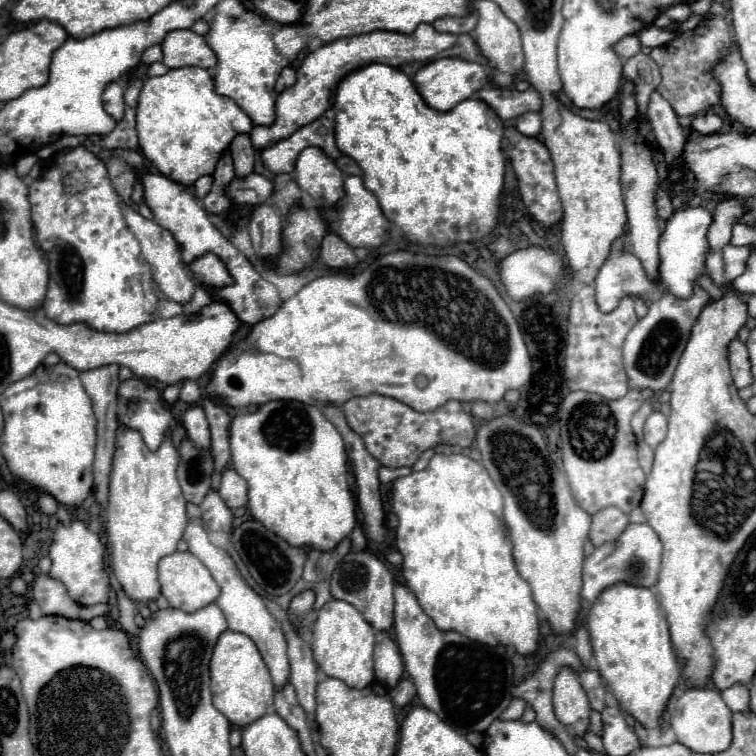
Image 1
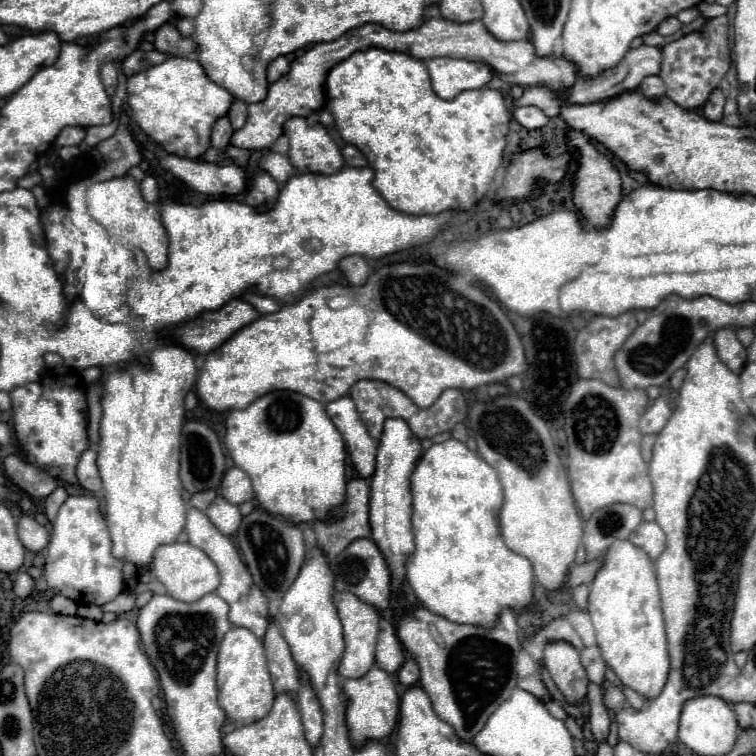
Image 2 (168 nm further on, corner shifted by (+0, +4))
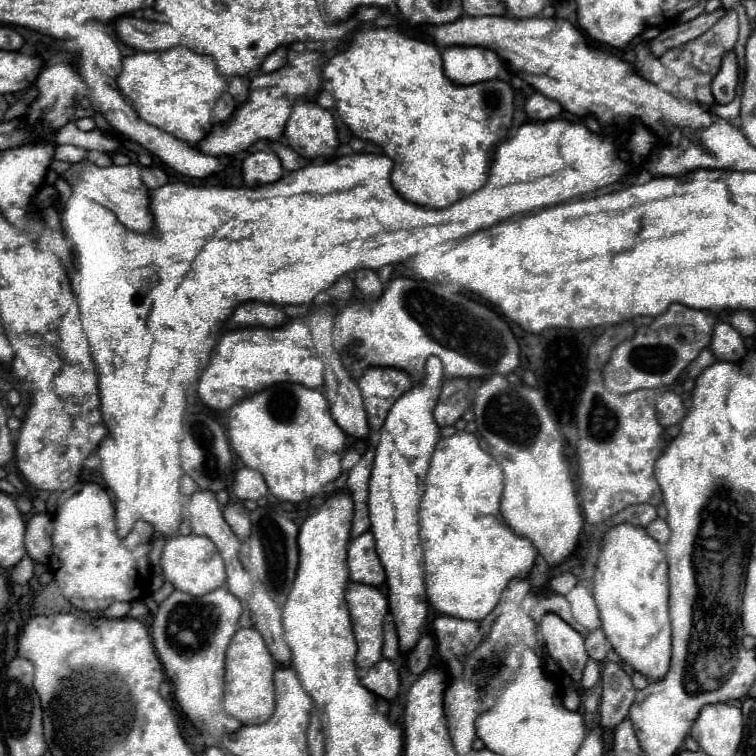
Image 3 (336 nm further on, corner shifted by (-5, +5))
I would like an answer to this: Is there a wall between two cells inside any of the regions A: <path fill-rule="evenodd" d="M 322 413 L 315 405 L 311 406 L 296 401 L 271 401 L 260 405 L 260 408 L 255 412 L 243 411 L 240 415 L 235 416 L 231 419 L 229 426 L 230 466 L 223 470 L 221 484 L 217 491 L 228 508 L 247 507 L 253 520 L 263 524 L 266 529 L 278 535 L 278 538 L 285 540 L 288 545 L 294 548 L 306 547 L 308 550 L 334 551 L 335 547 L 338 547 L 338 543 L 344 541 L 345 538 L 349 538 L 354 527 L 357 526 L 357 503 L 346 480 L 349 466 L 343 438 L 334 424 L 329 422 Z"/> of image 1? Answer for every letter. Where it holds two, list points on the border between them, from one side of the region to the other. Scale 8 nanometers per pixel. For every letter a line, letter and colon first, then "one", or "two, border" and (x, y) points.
A: two, border (230, 466), (245, 479), (247, 506)

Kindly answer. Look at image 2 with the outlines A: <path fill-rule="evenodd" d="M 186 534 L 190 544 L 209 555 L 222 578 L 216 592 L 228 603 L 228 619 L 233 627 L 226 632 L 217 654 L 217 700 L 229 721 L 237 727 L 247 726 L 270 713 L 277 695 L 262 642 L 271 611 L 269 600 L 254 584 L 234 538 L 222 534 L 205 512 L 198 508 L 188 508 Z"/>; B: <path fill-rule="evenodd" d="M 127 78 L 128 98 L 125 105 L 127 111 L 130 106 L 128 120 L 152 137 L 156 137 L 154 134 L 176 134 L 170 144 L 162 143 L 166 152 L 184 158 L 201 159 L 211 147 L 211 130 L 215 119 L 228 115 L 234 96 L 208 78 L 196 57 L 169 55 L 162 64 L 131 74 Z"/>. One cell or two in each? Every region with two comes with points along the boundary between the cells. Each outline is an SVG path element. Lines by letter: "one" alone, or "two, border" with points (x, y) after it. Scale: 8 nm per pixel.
A: two, border (233, 627), (246, 627), (261, 639)
B: one

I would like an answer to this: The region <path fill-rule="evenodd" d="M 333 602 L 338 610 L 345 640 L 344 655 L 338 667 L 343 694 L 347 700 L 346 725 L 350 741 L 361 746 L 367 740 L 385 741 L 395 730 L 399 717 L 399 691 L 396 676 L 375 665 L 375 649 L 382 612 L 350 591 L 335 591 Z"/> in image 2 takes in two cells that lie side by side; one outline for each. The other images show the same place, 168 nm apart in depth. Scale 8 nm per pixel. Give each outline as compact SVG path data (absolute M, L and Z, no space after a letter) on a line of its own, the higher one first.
M335 591L333 602L338 610L345 640L344 655L342 655L338 667L339 677L341 679L361 678L375 665L375 649L377 649L378 633L383 614L377 610L377 607L362 602L358 595L354 595L350 591Z
M377 665L372 666L361 678L341 679L343 694L347 700L346 725L350 741L361 746L367 740L385 741L395 730L399 717L399 691L396 676L388 674Z

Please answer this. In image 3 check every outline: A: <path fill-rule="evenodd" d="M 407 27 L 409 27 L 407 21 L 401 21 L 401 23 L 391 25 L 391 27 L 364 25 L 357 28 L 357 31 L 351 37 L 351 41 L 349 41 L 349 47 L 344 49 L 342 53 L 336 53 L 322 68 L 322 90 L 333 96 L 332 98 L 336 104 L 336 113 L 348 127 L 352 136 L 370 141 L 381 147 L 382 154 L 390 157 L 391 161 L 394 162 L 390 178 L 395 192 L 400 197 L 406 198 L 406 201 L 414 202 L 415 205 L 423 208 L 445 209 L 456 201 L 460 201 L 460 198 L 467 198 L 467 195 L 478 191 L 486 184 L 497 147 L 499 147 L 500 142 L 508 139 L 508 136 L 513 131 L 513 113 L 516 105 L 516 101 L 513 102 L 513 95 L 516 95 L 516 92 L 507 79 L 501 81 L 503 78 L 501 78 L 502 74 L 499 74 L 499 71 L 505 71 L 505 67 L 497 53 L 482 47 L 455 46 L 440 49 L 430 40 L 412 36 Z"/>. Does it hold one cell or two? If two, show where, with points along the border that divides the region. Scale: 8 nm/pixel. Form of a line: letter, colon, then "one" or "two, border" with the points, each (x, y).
A: two, border (442, 49), (443, 71), (456, 84), (475, 84), (480, 81), (500, 77)

